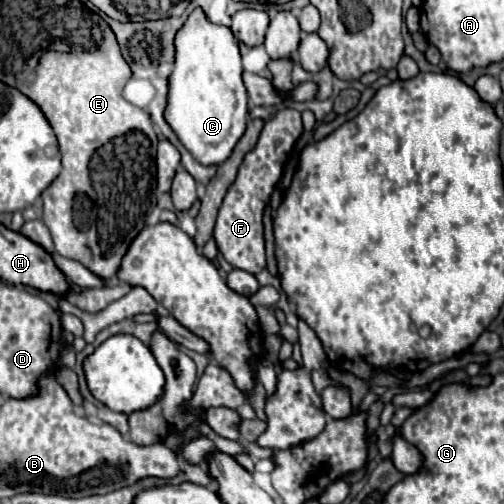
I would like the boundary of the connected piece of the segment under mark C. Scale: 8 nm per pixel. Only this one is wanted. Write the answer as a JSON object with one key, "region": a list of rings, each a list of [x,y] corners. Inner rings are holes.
{"region":[[[195,8],[185,24],[179,28],[175,36],[175,62],[173,72],[169,76],[169,94],[167,94],[167,108],[165,120],[181,140],[181,144],[197,158],[197,162],[221,164],[229,158],[233,146],[245,132],[247,122],[247,88],[243,82],[243,66],[241,66],[241,52],[239,44],[231,32],[231,28],[223,24],[211,22],[201,8]]]}

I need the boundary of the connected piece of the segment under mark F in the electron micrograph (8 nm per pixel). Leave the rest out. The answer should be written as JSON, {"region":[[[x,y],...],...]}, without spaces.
{"region":[[[283,108],[275,112],[273,118],[265,120],[257,144],[249,150],[239,166],[235,182],[229,186],[223,204],[219,208],[215,224],[215,244],[223,258],[239,270],[257,274],[265,268],[265,238],[263,238],[263,210],[265,204],[283,174],[283,164],[293,150],[297,138],[303,132],[301,112],[293,108]]]}

